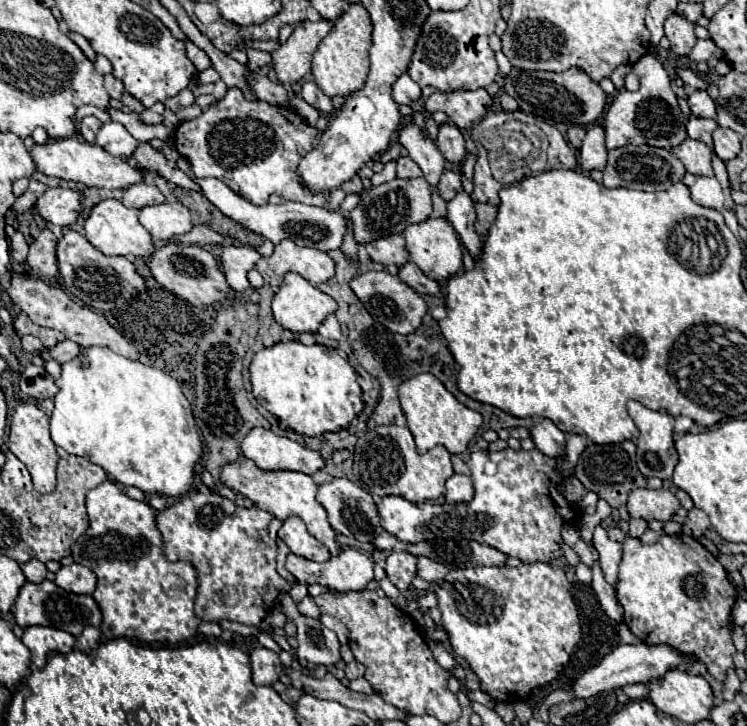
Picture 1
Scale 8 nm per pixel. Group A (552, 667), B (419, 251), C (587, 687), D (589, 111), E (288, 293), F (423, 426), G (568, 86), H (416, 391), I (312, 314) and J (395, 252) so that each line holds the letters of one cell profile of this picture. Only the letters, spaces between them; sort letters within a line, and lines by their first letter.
A
B
C
D G
E I
F H
J

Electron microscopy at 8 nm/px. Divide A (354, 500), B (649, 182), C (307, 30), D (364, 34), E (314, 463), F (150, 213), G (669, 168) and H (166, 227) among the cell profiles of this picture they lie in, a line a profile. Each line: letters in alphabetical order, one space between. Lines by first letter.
A
B G
C
D
E
F H

